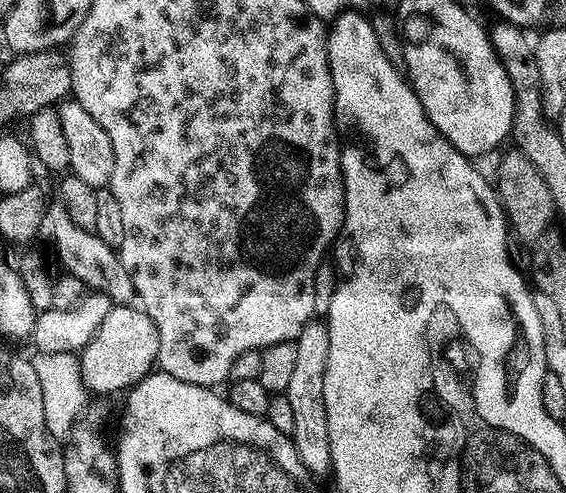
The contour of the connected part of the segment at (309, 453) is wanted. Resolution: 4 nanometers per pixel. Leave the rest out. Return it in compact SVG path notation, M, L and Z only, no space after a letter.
M309 320L302 332L294 340L298 352L290 384L286 391L290 400L290 408L294 411L294 432L290 435L296 446L298 456L314 476L328 474L332 468L330 456L330 428L326 416L326 400L324 399L324 377L326 376L326 360L330 352L330 332L327 321Z

